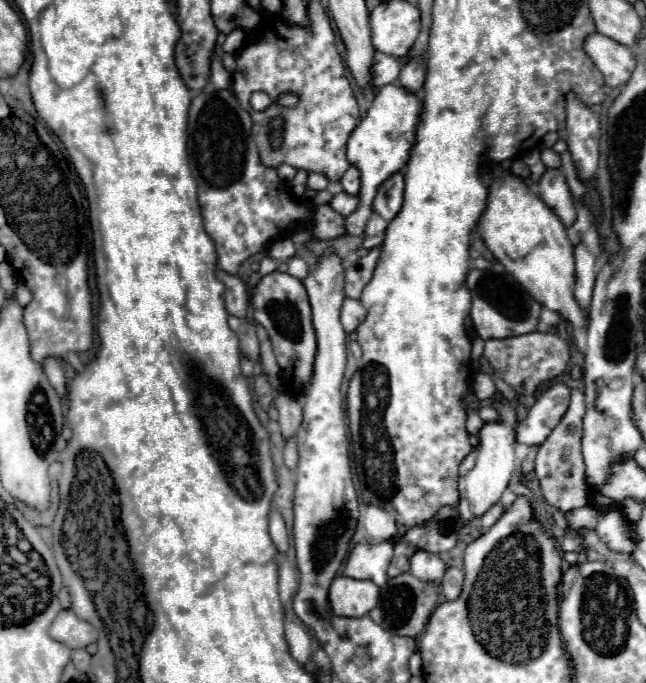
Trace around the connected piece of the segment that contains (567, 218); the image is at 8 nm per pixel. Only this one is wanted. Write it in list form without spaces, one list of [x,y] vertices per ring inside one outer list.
[[[546,170],[538,182],[538,194],[548,208],[562,220],[564,226],[570,226],[576,220],[576,202],[568,190],[564,174],[560,170]]]

